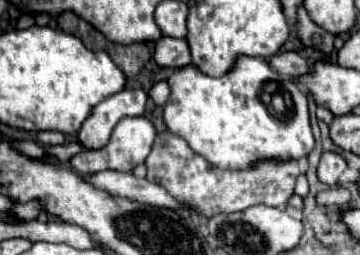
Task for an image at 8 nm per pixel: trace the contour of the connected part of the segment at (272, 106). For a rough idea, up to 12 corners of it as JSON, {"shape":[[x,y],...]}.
{"shape":[[260,57],[170,75],[166,127],[220,169],[302,159],[306,95]]}

